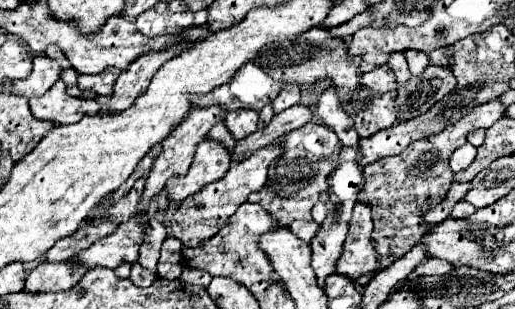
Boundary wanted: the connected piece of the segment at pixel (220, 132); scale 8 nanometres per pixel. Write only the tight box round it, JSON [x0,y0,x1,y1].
[205,121,235,151]

